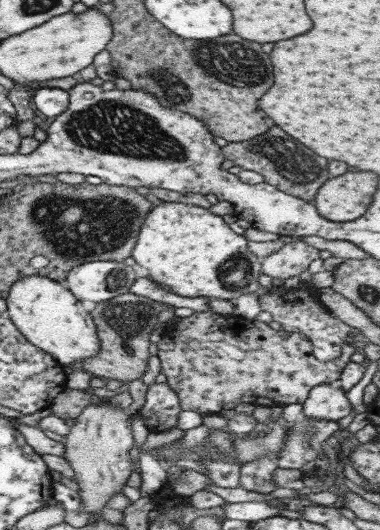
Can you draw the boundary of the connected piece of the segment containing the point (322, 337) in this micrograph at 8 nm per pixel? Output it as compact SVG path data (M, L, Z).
M299 282L294 288L287 289L282 286L272 287L265 295L258 297L260 311L268 311L271 319L279 323L280 329L286 332L297 332L308 336L312 343L312 353L322 362L333 361L340 353L342 343L351 340L350 333L354 330L337 317L330 314L317 298L318 289L313 289L305 283Z

